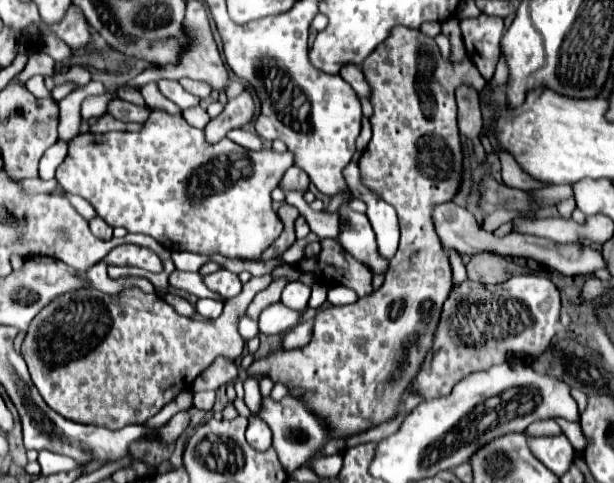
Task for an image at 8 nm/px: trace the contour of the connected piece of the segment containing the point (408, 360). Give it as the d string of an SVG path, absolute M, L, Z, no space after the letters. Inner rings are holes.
M395 26L389 36L367 56L367 60L363 62L363 74L365 78L369 80L371 88L373 88L373 96L371 96L371 104L373 104L373 116L371 116L371 126L373 126L373 138L369 142L369 146L365 148L365 152L361 154L359 158L359 170L361 170L361 182L363 186L367 186L369 190L377 192L379 198L383 198L387 204L391 204L399 216L399 228L401 228L401 242L399 242L399 250L397 254L389 260L389 270L385 274L385 282L383 286L365 296L365 298L359 298L355 304L349 304L349 306L331 306L331 308L325 308L325 310L319 310L315 314L315 324L313 324L313 334L311 334L311 342L303 348L297 348L297 350L277 350L277 352L271 352L269 356L261 358L261 360L255 360L249 368L247 368L247 374L249 376L255 376L255 378L261 378L261 376L267 376L271 378L275 384L283 384L287 386L287 390L295 390L295 388L301 388L305 390L305 394L297 396L315 416L323 418L323 422L327 424L327 432L331 438L349 438L349 436L355 436L355 434L361 434L381 422L389 422L391 418L395 418L399 414L399 406L403 404L403 398L405 394L409 392L409 386L413 382L413 378L419 374L419 366L423 364L427 352L431 350L433 346L433 336L435 336L435 330L437 330L437 324L439 324L439 318L441 318L441 308L443 308L443 302L447 300L449 292L451 292L451 264L449 264L449 256L447 252L443 250L441 242L439 242L439 236L435 232L435 226L433 226L433 208L443 204L443 202L451 202L455 198L455 194L459 192L459 186L461 186L461 180L463 180L463 146L461 146L461 134L459 134L459 128L457 128L457 104L455 104L455 86L459 84L471 84L475 86L479 92L487 86L487 82L483 80L483 76L479 74L479 70L475 70L475 64L451 64L449 60L443 60L441 58L441 52L435 44L433 38L425 36L421 30L413 30L413 28L405 28L405 26ZM359 340L365 342L363 348L359 348Z

